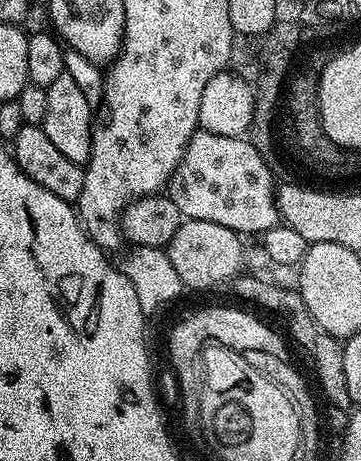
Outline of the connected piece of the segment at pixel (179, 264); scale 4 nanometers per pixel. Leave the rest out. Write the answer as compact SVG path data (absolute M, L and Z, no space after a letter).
M184 219L177 234L173 234L167 243L165 251L169 262L173 262L177 278L181 278L184 289L215 288L218 284L226 285L240 275L245 258L243 260L243 244L239 240L242 240L240 233L225 226L217 226L217 222Z

